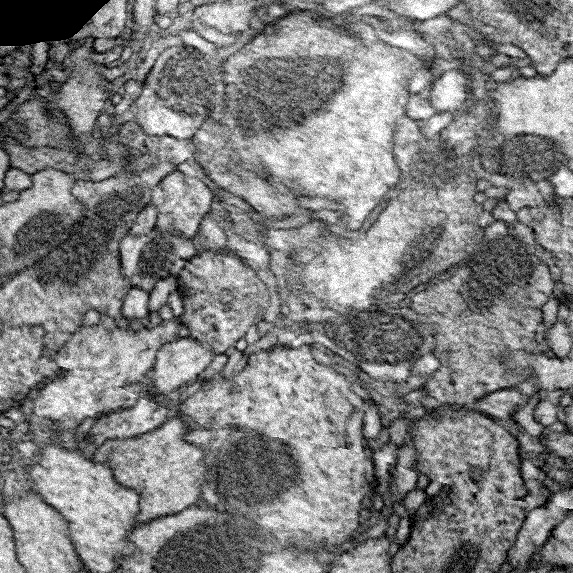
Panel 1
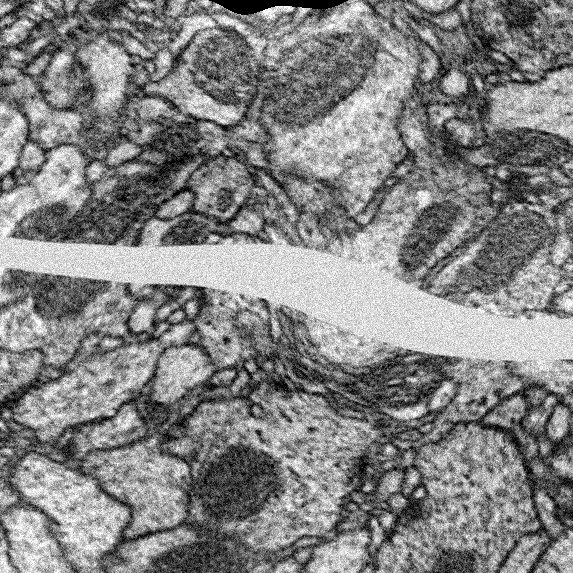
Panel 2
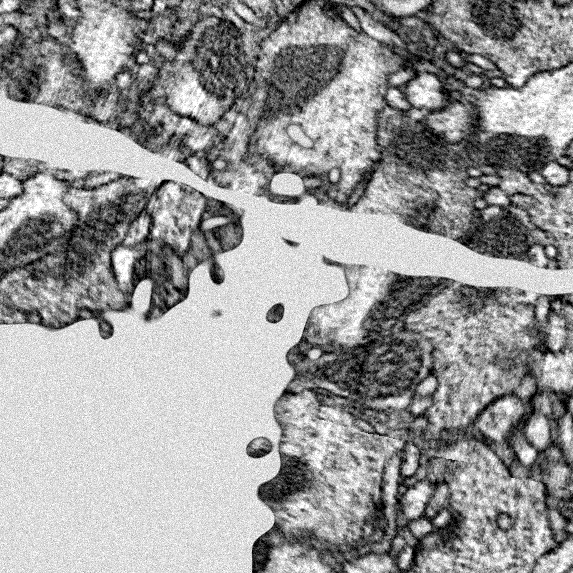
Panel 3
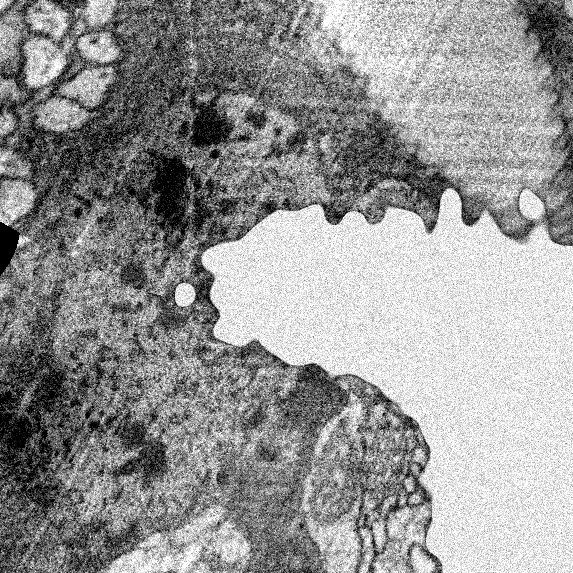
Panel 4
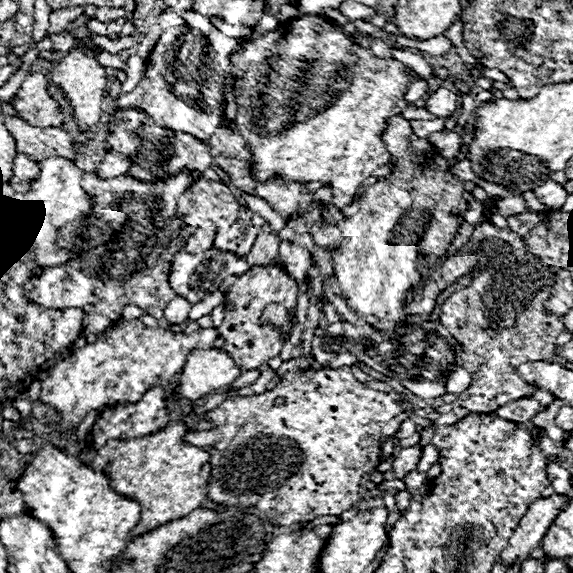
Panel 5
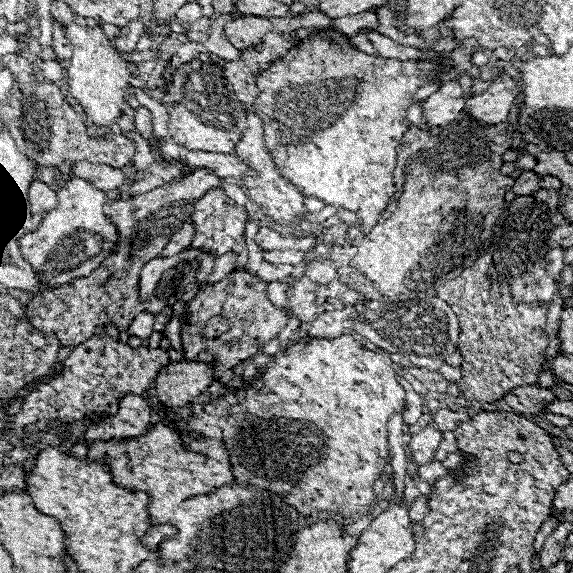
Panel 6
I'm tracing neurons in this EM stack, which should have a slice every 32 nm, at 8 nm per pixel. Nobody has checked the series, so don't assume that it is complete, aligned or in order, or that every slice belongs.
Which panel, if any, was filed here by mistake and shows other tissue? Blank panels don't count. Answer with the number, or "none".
4

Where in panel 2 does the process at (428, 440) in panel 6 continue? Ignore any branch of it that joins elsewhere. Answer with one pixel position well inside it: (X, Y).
(388, 484)

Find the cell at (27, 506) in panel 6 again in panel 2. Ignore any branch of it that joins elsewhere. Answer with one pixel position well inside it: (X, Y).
(44, 572)

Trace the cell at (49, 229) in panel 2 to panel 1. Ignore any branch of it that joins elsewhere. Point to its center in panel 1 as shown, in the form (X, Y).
(43, 217)

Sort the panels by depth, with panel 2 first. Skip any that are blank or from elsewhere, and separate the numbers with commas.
2, 5, 1, 3, 6

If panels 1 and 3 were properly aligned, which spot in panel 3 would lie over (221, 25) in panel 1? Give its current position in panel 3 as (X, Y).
(255, 8)

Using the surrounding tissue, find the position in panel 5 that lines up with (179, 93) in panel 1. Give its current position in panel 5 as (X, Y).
(187, 79)

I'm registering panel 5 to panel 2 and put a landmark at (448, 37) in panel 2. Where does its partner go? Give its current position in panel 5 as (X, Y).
(437, 60)

